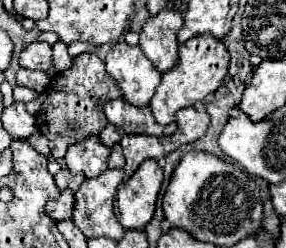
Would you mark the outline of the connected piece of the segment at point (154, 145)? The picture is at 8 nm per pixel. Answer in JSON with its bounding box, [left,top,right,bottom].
[121,135,165,177]

